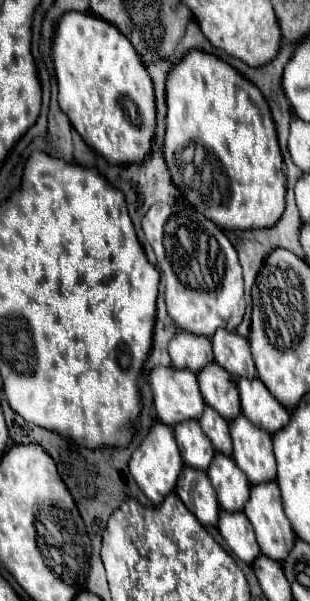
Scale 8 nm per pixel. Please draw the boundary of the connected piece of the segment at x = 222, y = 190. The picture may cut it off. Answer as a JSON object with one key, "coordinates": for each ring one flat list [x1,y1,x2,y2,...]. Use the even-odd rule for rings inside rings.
{"coordinates":[[189,51,167,73,167,127,163,157,173,185,221,229,263,229,275,225,285,209,285,173,275,125,261,91,231,65,205,51]]}

